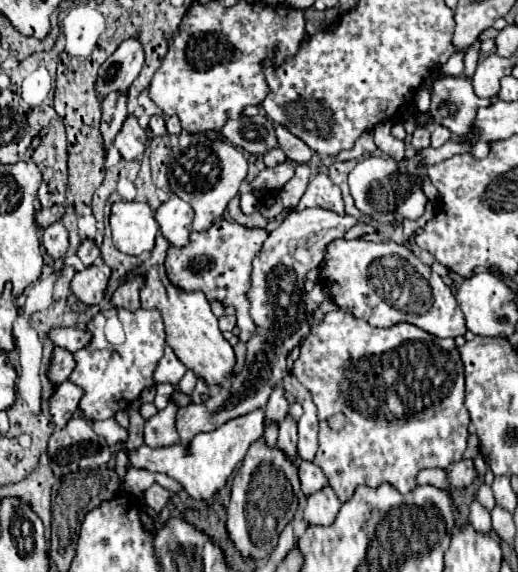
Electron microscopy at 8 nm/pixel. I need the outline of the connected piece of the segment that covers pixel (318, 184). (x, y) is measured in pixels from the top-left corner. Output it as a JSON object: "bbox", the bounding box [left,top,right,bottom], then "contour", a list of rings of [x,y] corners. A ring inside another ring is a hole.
{"bbox":[296,173,344,213],"contour":[[[318,173],[310,179],[306,193],[296,209],[302,211],[302,209],[314,209],[314,207],[334,211],[334,213],[344,213],[340,189],[330,181],[330,177],[326,173]]]}

